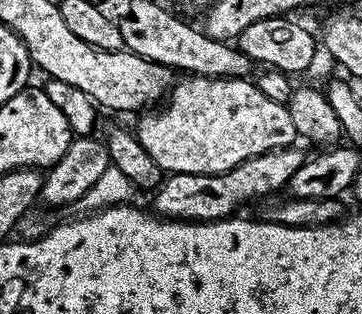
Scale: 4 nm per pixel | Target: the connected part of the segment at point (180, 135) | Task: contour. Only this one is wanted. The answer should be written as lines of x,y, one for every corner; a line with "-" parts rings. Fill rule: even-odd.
187,75
180,79
183,80
180,83
178,80
172,86
169,98
162,106
138,116
138,119
140,118
139,131
137,130
139,144
145,149
145,153
149,153
149,157
153,157
153,161
157,161
157,165
165,173
172,175
225,173
241,165
241,161
249,161
249,157
257,157
261,153
274,151
280,147
289,147
296,142
293,117
289,117
287,104
278,103
267,97
250,78
210,79
204,75

